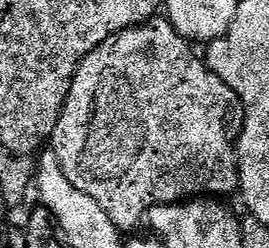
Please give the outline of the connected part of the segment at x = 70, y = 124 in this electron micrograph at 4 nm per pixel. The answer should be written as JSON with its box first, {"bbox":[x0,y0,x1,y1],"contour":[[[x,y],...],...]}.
{"bbox":[49,19,239,231],"contour":[[[152,19],[145,25],[136,25],[118,33],[101,47],[97,47],[80,63],[79,70],[71,80],[71,90],[67,96],[65,107],[59,116],[57,127],[53,131],[49,145],[61,163],[61,171],[65,171],[65,179],[77,187],[77,191],[85,191],[89,199],[97,199],[101,211],[109,215],[109,219],[120,231],[135,229],[139,220],[150,214],[154,205],[178,205],[192,199],[227,199],[230,193],[239,193],[239,155],[233,144],[233,137],[227,134],[227,125],[223,122],[223,101],[232,100],[231,89],[217,76],[202,56],[194,53],[192,42],[185,40],[166,19]]]}

